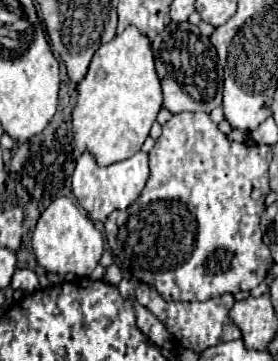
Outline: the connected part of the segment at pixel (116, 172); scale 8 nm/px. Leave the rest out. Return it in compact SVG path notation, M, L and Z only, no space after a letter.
M143 151L135 153L125 161L113 163L109 167L99 167L91 153L83 153L77 159L77 167L73 173L73 195L77 197L79 205L89 213L93 221L103 223L113 211L125 209L137 201L137 197L141 195L147 183L147 177L149 177L149 159L147 159L147 153Z

